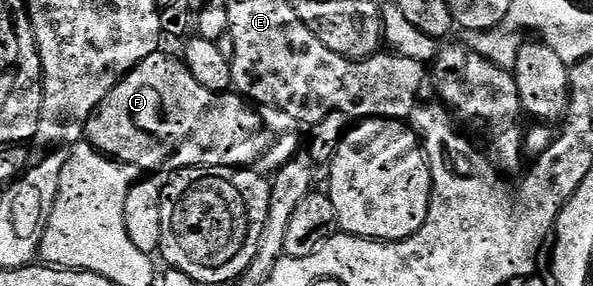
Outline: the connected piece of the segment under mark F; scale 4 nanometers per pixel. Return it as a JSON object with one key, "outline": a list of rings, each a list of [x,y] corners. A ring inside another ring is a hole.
{"outline":[[[157,52],[145,58],[109,92],[104,105],[92,116],[90,142],[100,153],[127,166],[135,166],[140,172],[184,170],[187,166],[252,168],[267,154],[270,135],[264,129],[259,113],[251,108],[239,93],[212,94],[202,88],[194,76],[190,76],[187,66],[179,57],[167,58],[164,52]]]}

